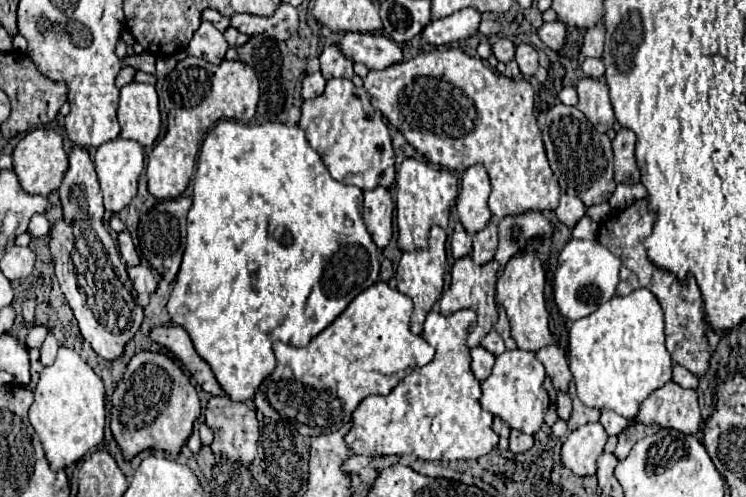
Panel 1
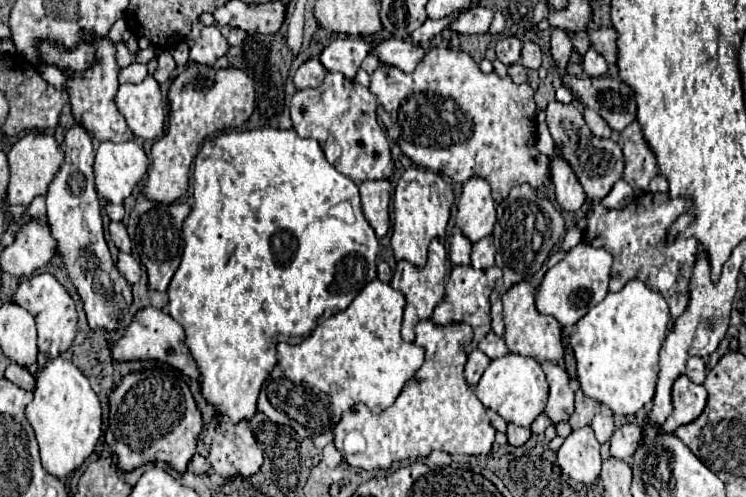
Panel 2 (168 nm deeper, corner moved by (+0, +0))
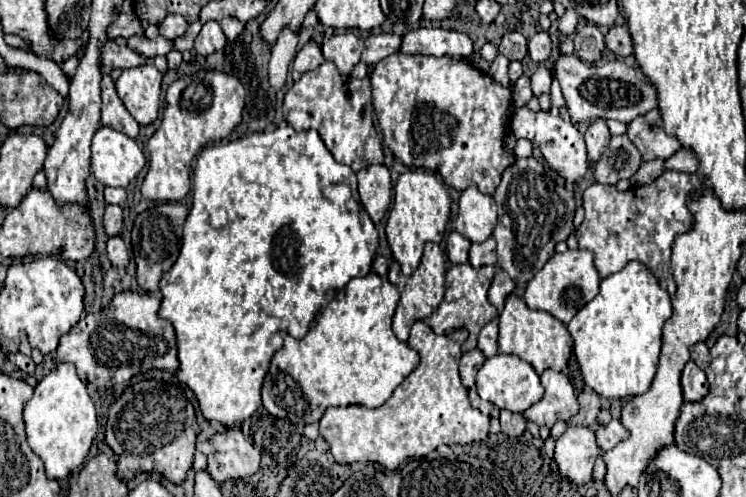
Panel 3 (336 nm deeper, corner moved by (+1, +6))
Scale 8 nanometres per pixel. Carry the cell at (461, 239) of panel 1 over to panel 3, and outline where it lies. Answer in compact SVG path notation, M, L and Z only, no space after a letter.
M452 231L448 235L448 241L446 241L446 253L448 253L448 259L452 263L466 263L468 261L468 249L470 249L470 241L466 237L462 237L460 233Z

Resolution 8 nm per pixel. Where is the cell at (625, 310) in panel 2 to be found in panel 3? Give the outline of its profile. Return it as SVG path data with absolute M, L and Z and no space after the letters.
M630 261L622 271L602 279L600 293L566 325L574 339L574 353L584 383L608 399L646 393L658 365L660 331L670 315L672 305L668 293L642 263Z

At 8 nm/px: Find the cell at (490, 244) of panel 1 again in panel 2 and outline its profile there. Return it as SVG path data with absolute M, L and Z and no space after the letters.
M485 237L477 243L473 243L473 253L471 253L471 267L473 269L489 269L495 265L495 247L493 247L493 237Z

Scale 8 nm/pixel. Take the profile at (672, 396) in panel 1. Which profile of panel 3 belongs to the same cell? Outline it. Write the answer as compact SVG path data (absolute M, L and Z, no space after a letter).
M688 361L682 371L682 391L684 391L684 401L688 403L702 401L708 395L706 375L702 369L696 367L694 361Z

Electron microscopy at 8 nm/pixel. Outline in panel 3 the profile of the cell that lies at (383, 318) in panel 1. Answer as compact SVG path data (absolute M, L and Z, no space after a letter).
M368 273L366 277L352 279L344 289L336 293L336 297L322 311L318 323L308 331L306 337L294 339L286 337L284 347L276 351L270 363L270 371L262 385L262 405L266 411L280 419L318 423L328 407L346 407L346 405L364 405L376 409L384 405L394 389L418 367L420 355L404 341L400 341L392 331L392 317L398 305L400 293L396 285L388 279L382 279L376 273Z

